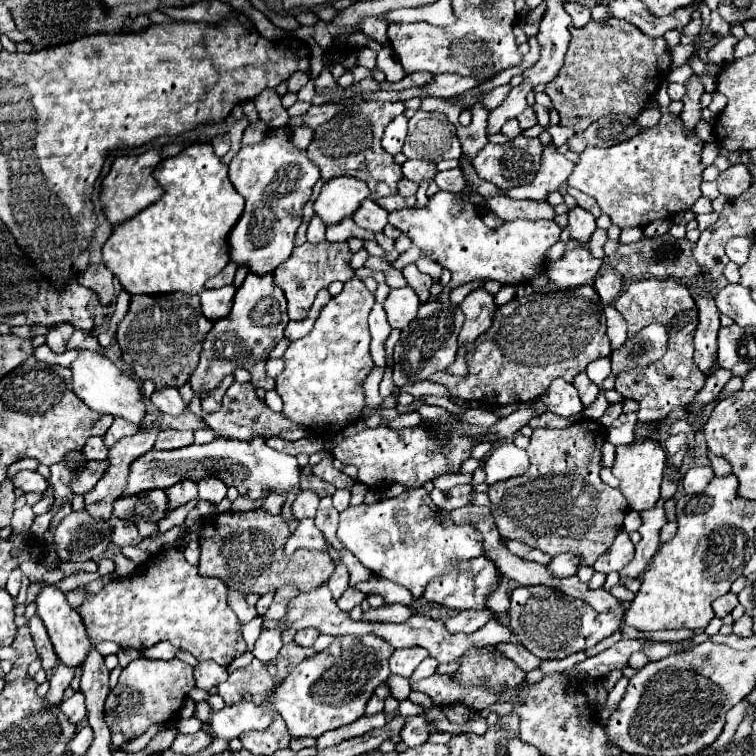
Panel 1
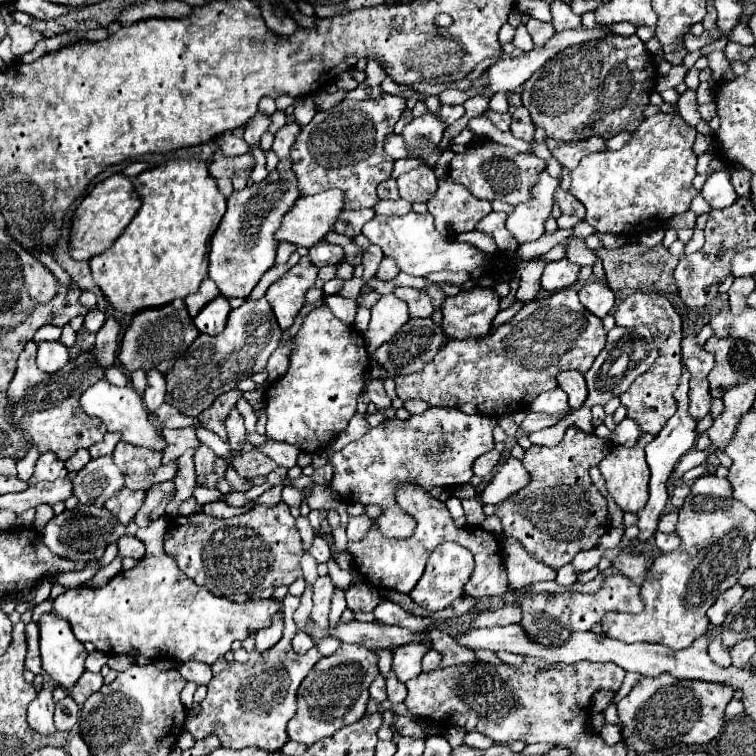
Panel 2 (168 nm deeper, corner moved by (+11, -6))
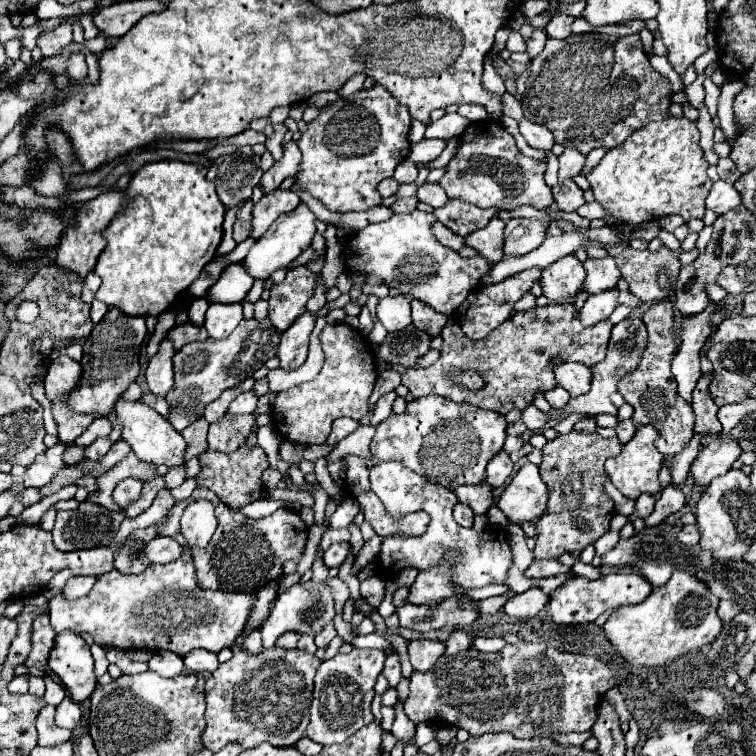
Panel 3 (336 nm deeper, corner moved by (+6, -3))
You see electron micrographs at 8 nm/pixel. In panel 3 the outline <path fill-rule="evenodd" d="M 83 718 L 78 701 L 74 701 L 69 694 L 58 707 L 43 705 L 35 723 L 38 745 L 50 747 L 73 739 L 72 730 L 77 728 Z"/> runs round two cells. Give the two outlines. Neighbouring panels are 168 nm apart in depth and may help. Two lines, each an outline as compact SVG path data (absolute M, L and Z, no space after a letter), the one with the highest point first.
M67 694L56 708L55 724L60 728L67 728L67 730L72 731L77 728L83 718L84 714L78 701L74 701L71 695Z
M46 704L38 713L35 726L39 746L50 747L73 739L72 731L67 730L67 728L60 728L55 724L56 708L54 705Z

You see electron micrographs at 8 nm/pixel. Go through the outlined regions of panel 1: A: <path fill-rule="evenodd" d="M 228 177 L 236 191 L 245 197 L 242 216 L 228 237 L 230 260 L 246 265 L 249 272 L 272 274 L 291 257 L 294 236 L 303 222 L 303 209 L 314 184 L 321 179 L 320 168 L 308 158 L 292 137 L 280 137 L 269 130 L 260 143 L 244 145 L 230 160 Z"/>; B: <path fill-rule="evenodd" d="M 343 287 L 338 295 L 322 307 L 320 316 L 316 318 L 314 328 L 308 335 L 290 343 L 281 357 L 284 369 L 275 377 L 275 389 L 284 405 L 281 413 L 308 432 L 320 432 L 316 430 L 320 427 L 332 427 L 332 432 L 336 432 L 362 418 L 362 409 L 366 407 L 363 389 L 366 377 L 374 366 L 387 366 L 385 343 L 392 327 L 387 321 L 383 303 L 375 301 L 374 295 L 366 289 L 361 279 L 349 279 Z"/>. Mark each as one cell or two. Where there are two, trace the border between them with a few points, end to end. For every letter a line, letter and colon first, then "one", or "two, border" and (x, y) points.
A: one
B: two, border (376, 302), (368, 314), (368, 330), (370, 333), (368, 347), (371, 360), (375, 365)

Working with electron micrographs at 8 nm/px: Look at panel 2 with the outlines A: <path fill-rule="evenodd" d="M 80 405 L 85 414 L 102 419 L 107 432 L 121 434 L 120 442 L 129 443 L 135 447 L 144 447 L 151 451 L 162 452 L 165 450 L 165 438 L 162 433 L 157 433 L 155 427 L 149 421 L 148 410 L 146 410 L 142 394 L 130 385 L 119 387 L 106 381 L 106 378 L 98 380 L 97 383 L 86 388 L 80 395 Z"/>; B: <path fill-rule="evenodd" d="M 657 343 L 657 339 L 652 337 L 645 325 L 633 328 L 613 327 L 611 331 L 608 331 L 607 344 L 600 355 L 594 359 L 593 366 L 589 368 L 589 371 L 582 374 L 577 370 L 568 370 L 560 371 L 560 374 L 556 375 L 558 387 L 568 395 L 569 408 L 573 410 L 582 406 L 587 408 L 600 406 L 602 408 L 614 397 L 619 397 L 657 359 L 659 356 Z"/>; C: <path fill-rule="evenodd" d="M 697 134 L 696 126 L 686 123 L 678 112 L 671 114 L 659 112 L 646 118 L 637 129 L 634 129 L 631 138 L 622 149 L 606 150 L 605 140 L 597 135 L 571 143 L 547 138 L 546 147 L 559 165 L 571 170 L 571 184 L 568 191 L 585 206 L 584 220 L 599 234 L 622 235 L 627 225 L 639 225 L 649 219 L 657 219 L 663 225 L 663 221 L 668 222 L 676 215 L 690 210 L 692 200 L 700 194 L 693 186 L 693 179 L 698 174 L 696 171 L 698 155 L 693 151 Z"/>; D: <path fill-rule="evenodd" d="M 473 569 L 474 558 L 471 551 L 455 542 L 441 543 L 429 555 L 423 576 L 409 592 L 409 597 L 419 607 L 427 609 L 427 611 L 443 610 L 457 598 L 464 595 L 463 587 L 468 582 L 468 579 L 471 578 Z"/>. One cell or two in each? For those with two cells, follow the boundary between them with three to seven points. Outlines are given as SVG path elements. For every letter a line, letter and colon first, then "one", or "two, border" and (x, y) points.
A: one
B: two, border (584, 374), (583, 378), (587, 386), (587, 394), (582, 405)
C: two, border (605, 150), (587, 154), (572, 170)
D: one

